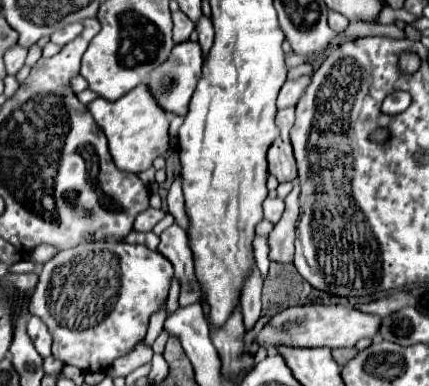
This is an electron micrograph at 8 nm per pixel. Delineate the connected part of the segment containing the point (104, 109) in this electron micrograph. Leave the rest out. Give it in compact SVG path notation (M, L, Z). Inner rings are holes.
M146 83L138 85L134 91L130 91L130 95L118 99L118 103L108 103L106 99L98 97L88 105L88 109L96 119L96 123L102 127L102 131L106 133L110 153L118 169L130 173L142 173L152 167L152 161L156 157L166 157L170 113L156 103Z

